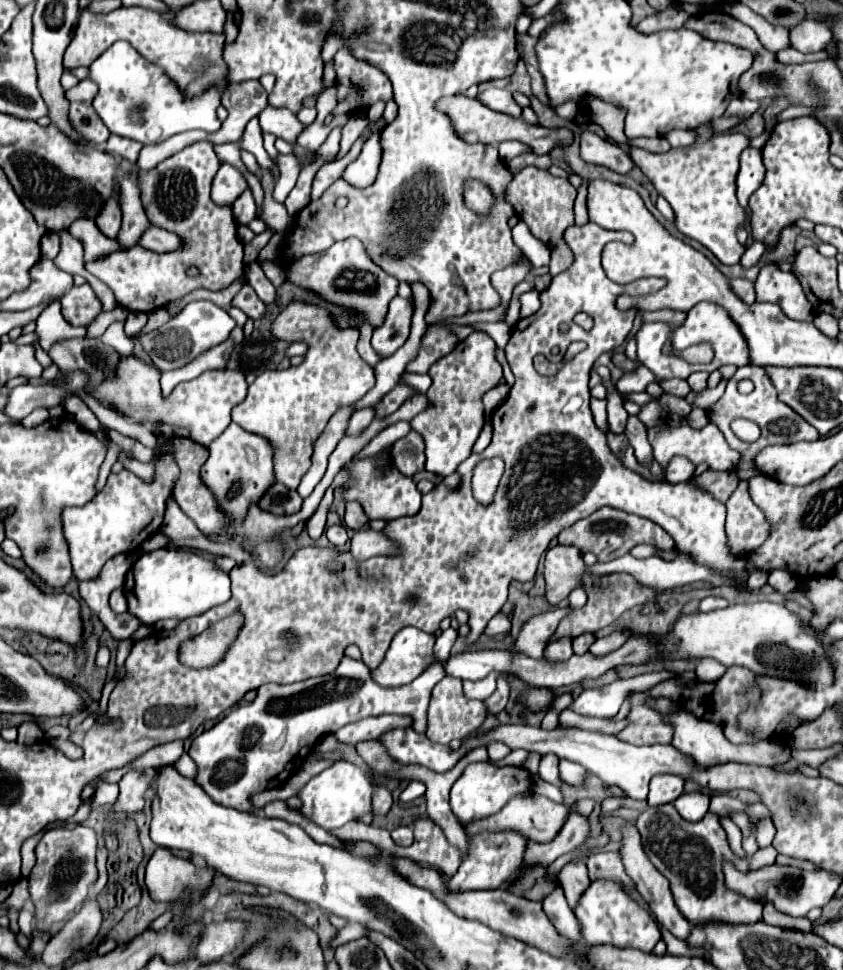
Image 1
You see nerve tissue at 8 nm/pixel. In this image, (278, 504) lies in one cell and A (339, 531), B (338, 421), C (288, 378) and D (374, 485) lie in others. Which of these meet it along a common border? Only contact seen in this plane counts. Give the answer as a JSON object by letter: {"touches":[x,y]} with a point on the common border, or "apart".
{"A":"apart","B":{"touches":[299,494]},"C":{"touches":[286,485]},"D":"apart"}

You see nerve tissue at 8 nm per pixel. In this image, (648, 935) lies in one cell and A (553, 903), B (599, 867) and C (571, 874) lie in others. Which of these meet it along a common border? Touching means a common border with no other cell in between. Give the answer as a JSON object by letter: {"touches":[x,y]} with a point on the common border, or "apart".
{"A":{"touches":[576,923]},"B":{"touches":[610,879]},"C":{"touches":[580,894]}}

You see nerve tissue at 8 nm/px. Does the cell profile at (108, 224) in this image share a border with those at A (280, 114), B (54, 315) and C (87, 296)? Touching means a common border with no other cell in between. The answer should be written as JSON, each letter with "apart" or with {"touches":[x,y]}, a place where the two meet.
{"A":"apart","B":"apart","C":"apart"}

